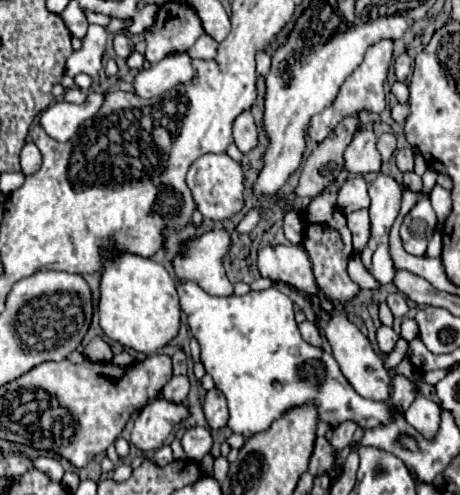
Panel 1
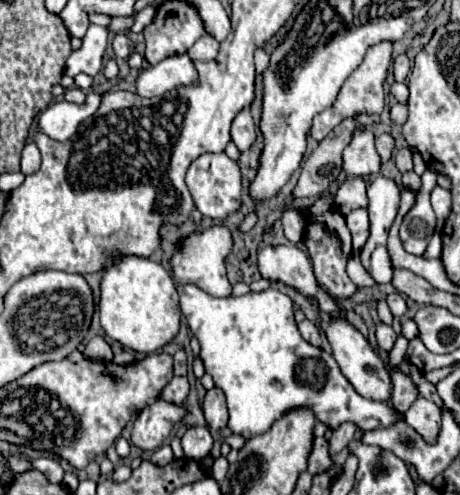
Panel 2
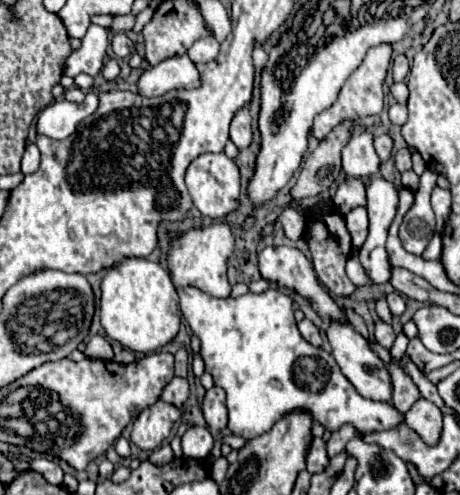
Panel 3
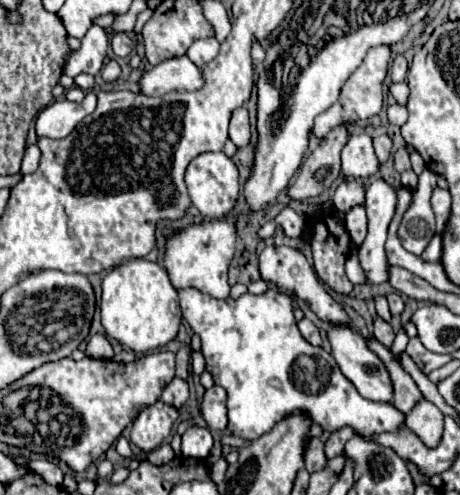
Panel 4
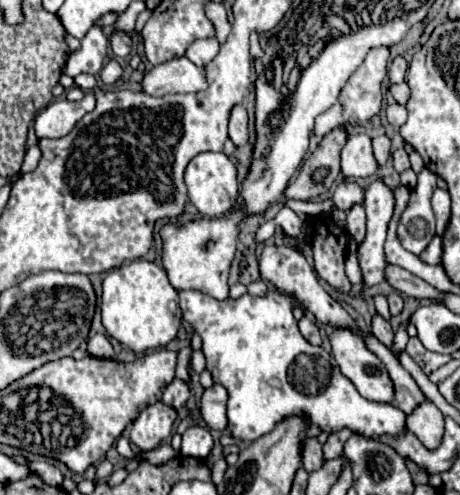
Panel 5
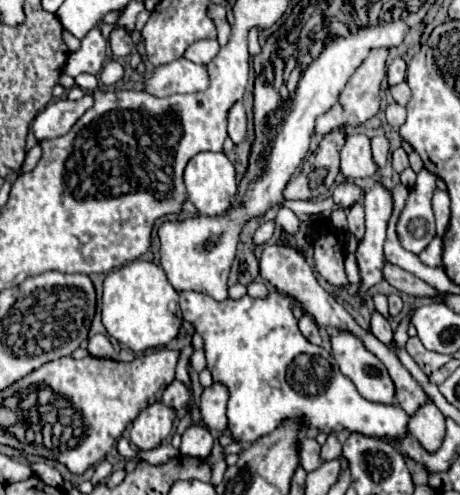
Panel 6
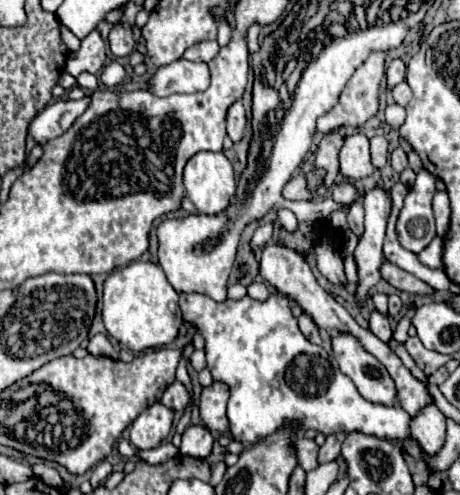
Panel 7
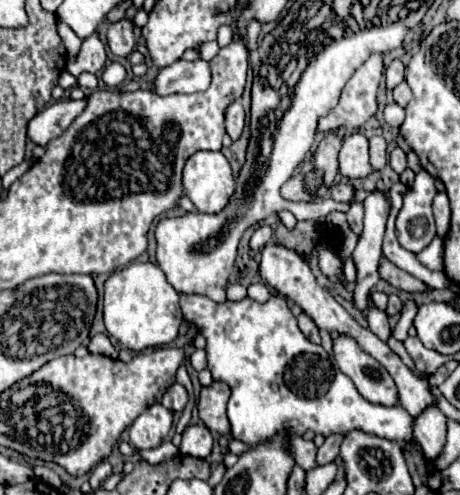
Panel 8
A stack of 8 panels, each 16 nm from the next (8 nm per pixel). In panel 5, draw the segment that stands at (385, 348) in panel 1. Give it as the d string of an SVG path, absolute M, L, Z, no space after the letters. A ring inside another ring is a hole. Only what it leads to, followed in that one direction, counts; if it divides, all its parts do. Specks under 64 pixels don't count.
M374 316L374 320L372 320L372 334L384 344L384 346L392 346L392 342L394 342L394 332L392 332L392 328L390 328L390 324L382 318L382 316Z

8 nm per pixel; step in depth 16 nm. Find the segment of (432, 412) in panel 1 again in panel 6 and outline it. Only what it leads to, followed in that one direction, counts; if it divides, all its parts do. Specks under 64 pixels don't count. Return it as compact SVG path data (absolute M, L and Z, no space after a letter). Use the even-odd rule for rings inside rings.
M426 402L410 416L408 430L428 452L434 452L444 438L444 414L432 402Z

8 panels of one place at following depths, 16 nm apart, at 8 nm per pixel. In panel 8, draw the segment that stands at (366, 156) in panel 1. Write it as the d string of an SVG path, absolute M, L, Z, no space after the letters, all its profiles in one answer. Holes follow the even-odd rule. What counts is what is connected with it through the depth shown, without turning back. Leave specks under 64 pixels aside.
M360 132L344 136L344 144L342 144L338 160L340 160L340 174L350 180L366 178L374 172L370 164L368 138Z

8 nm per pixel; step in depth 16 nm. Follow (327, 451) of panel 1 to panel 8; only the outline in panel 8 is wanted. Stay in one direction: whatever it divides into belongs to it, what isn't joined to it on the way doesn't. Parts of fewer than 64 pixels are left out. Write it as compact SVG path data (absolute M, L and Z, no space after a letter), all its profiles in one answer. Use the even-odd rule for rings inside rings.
M296 436L290 440L290 450L292 450L292 456L296 458L296 464L302 466L306 472L308 470L314 470L316 468L316 444L312 440L304 440L302 436Z

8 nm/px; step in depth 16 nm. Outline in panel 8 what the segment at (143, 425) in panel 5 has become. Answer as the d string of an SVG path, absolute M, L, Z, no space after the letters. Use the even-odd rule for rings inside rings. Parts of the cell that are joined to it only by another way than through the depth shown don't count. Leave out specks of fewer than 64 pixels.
M154 404L144 410L130 426L130 444L134 444L138 450L156 448L168 436L170 426L172 410L164 408L162 404Z

